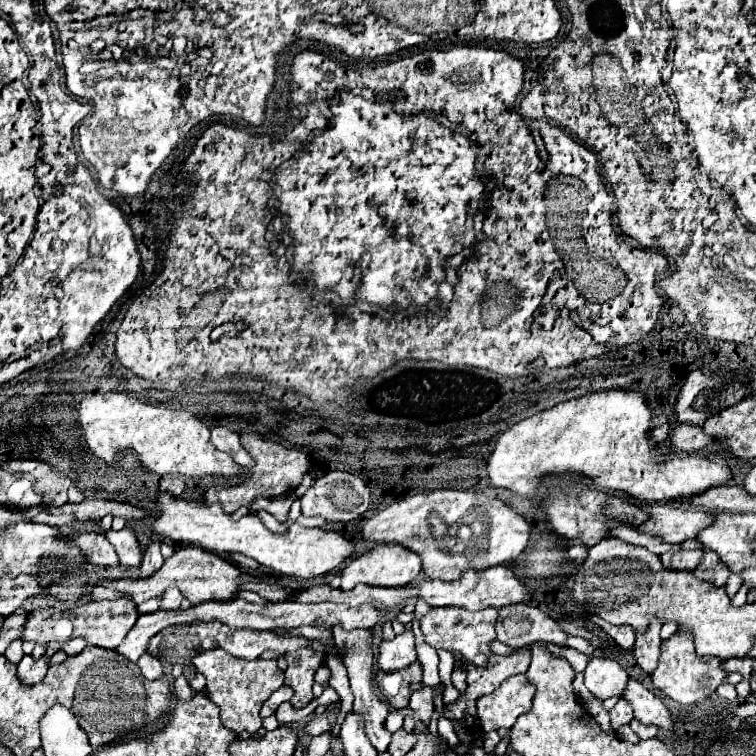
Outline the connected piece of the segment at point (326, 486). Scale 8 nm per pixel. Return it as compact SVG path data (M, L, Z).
M331 470L331 474L325 474L323 478L315 480L315 484L301 496L301 512L303 516L321 516L329 522L349 522L359 518L369 508L369 488L367 484L341 470Z

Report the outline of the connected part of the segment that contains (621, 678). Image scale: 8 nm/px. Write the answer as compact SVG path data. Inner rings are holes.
M593 658L585 668L585 686L601 700L619 696L627 680L627 672L619 666L619 662L611 658Z

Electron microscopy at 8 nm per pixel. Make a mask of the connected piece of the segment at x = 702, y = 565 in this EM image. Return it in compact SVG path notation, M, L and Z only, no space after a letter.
M707 552L703 556L703 560L699 562L699 566L695 568L695 576L699 580L707 580L707 582L713 582L715 586L723 586L725 580L731 576L731 570L727 570L727 566L723 566L717 558L717 554L711 554Z

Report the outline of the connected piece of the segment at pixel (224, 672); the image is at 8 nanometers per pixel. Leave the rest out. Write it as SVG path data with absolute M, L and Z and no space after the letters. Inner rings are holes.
M209 650L193 658L193 666L197 672L205 674L211 702L215 702L221 708L221 722L229 730L243 732L247 730L253 734L261 728L261 704L267 700L269 694L273 694L279 686L283 686L283 670L279 670L276 659L243 660L243 658L231 658L225 650Z

